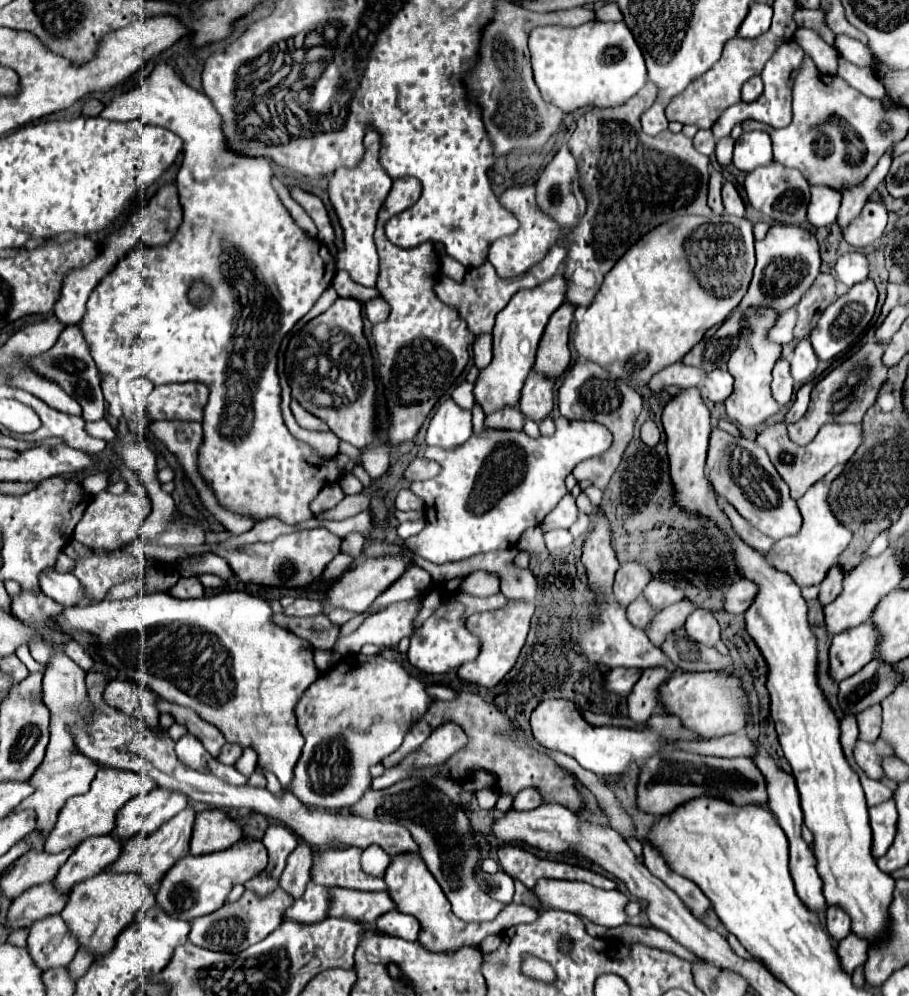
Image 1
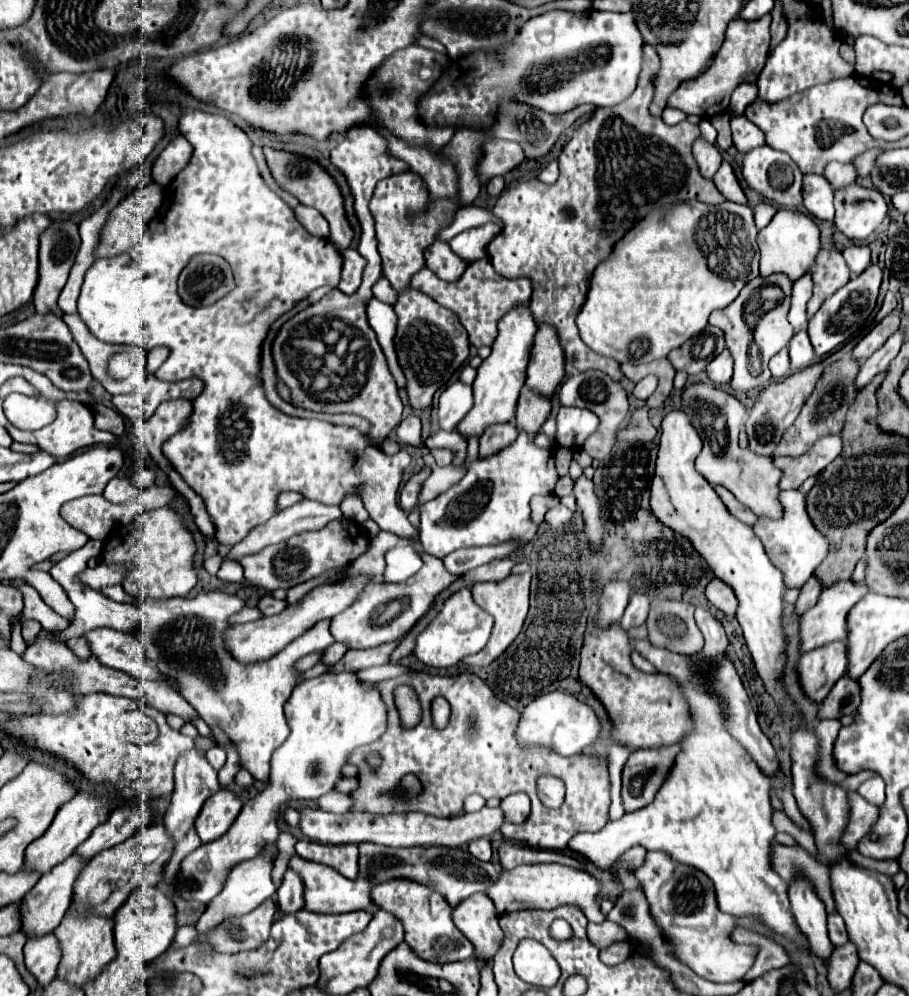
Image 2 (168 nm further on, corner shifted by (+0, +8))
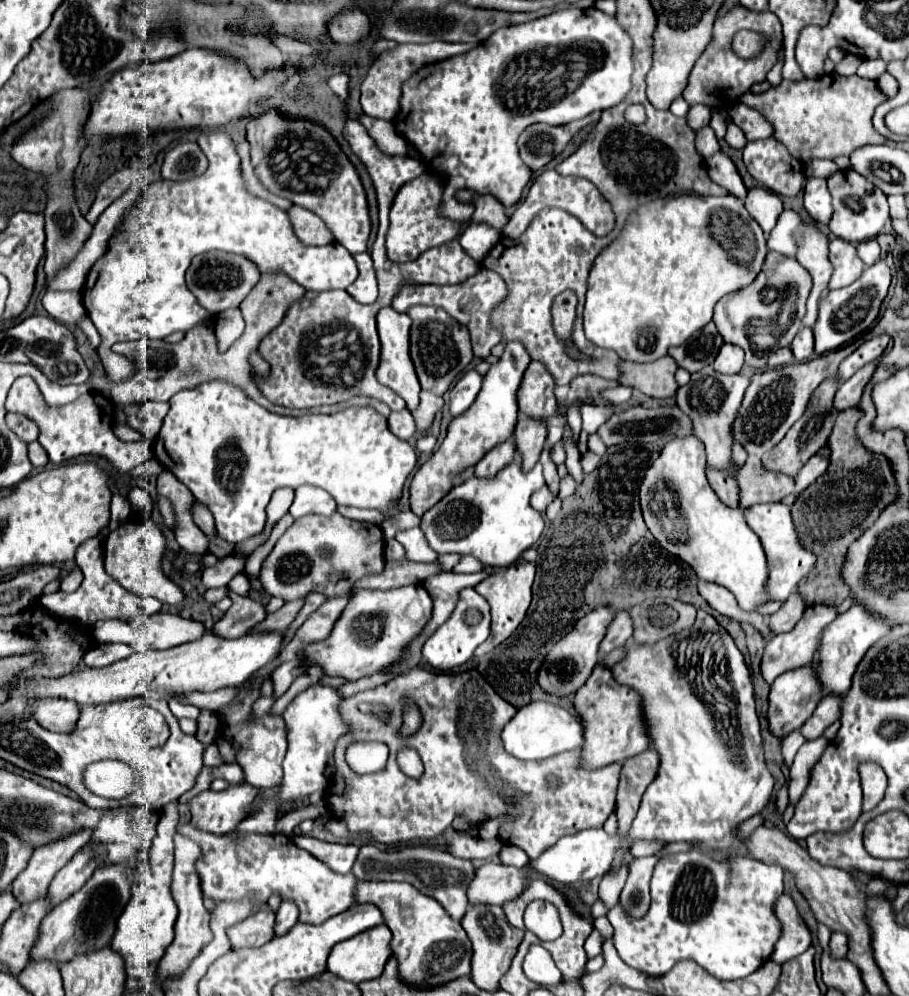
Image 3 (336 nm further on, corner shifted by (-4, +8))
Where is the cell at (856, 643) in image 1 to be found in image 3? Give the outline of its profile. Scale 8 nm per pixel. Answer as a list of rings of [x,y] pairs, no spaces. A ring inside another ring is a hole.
[[[801,667],[789,673],[783,673],[773,681],[771,691],[769,691],[769,709],[767,709],[767,721],[769,721],[769,733],[775,735],[777,739],[787,737],[791,731],[797,731],[813,713],[817,703],[821,701],[823,691],[821,683],[815,679],[815,671],[811,667]]]

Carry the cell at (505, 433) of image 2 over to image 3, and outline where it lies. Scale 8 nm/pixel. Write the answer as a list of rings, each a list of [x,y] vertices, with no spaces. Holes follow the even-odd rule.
[[[513,439],[493,447],[477,465],[475,465],[475,477],[495,477],[501,469],[505,469],[515,459]]]

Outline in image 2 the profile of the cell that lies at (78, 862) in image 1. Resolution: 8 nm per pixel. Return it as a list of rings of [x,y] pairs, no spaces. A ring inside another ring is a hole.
[[[73,853],[71,857],[67,857],[63,863],[59,863],[55,869],[51,869],[49,873],[45,873],[37,885],[23,897],[21,907],[25,909],[25,929],[23,933],[29,935],[43,935],[47,931],[53,931],[61,919],[65,917],[71,901],[73,901],[73,887],[75,881],[79,877],[79,873],[85,867],[85,859],[79,853]]]

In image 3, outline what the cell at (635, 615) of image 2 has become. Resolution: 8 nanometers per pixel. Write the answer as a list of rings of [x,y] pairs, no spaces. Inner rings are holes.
[[[619,611],[613,621],[609,623],[607,627],[607,633],[601,641],[601,647],[599,647],[599,655],[605,657],[607,653],[611,653],[613,649],[617,647],[623,647],[625,641],[633,635],[633,625],[631,625],[631,617],[627,611]]]

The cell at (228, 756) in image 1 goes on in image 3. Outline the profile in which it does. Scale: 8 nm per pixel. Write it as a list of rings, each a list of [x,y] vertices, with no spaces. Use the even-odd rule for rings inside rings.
[[[211,743],[209,747],[205,747],[205,751],[203,751],[203,765],[207,765],[207,767],[217,767],[217,765],[221,765],[223,761],[221,761],[221,755],[219,755],[219,751],[217,751],[217,745],[215,743]]]

